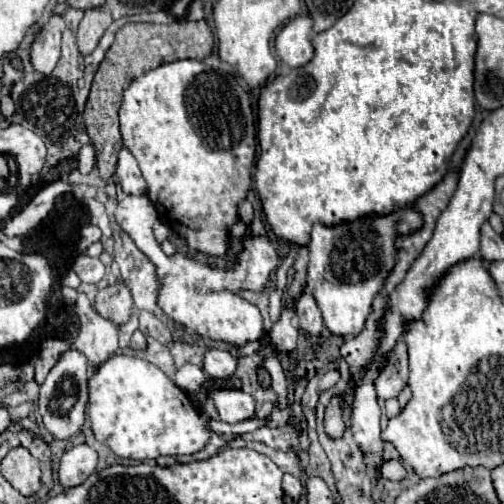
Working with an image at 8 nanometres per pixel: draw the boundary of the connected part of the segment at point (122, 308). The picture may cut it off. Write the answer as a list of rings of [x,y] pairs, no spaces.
[[[117,280],[115,284],[101,288],[95,298],[95,310],[115,324],[125,324],[133,310],[133,298],[125,282]]]

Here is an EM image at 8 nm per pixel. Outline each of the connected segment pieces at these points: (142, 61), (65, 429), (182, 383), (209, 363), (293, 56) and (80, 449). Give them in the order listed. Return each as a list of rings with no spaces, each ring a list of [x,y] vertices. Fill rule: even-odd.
[[[205,20],[177,22],[177,32],[167,24],[125,24],[123,28],[117,30],[115,42],[107,50],[105,60],[101,62],[95,74],[91,94],[89,94],[85,112],[83,112],[87,134],[95,146],[99,176],[103,180],[111,180],[111,176],[115,174],[117,154],[121,150],[117,110],[121,104],[123,88],[129,86],[131,80],[143,76],[143,72],[149,72],[155,66],[161,66],[165,62],[175,62],[179,58],[203,60],[205,56],[211,54],[211,48],[213,48],[213,34],[211,34],[211,28],[205,24]],[[193,30],[195,30],[195,36],[193,36]]]
[[[65,350],[63,358],[51,368],[45,382],[39,390],[39,414],[43,418],[43,424],[47,432],[53,438],[69,440],[73,434],[77,434],[85,420],[85,406],[87,406],[87,380],[89,380],[89,366],[85,354],[79,354],[79,350]]]
[[[185,364],[183,368],[177,370],[175,384],[177,384],[183,392],[187,392],[187,394],[197,392],[197,390],[203,386],[203,382],[205,382],[205,374],[203,374],[203,370],[201,370],[199,366]]]
[[[207,350],[203,358],[203,366],[205,366],[205,374],[209,374],[211,378],[227,378],[235,374],[237,358],[233,358],[225,350]]]
[[[297,16],[289,20],[277,34],[275,50],[289,68],[305,66],[313,58],[311,26],[313,22],[309,16]]]
[[[79,444],[65,450],[65,454],[61,456],[61,466],[59,466],[61,486],[63,488],[79,486],[95,472],[95,466],[97,466],[97,452],[91,446]]]

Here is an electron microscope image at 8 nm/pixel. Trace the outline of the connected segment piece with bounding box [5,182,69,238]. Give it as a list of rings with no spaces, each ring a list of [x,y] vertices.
[[[53,182],[49,186],[45,186],[21,212],[17,212],[5,226],[5,234],[7,236],[29,236],[33,234],[33,230],[37,228],[37,224],[41,220],[47,218],[47,214],[53,210],[55,200],[61,194],[67,194],[69,186],[65,182]]]

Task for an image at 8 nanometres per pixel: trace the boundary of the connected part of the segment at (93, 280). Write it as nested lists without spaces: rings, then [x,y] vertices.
[[[79,256],[73,264],[73,270],[81,278],[81,282],[87,284],[99,284],[107,274],[107,268],[101,264],[101,260],[91,256]]]

